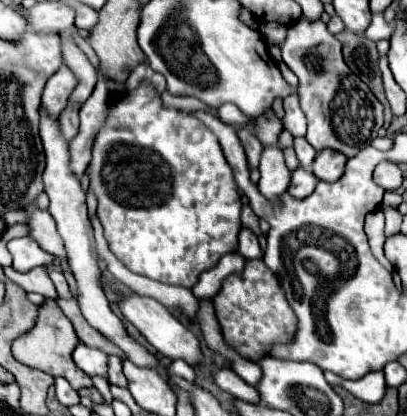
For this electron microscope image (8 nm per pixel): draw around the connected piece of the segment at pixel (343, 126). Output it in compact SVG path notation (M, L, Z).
M304 16L298 18L286 34L286 40L280 44L282 50L282 60L286 62L286 66L298 76L300 84L298 84L298 96L300 96L300 106L308 118L308 134L306 140L320 152L320 150L336 150L336 152L344 152L346 158L356 156L360 150L364 150L364 146L370 146L372 140L376 138L378 130L382 128L384 116L382 116L382 104L376 100L376 96L370 92L370 88L356 76L350 72L350 68L346 66L344 58L342 58L342 50L340 50L340 42L336 40L336 36L332 36L326 28L326 24L322 20L318 22L308 22Z

